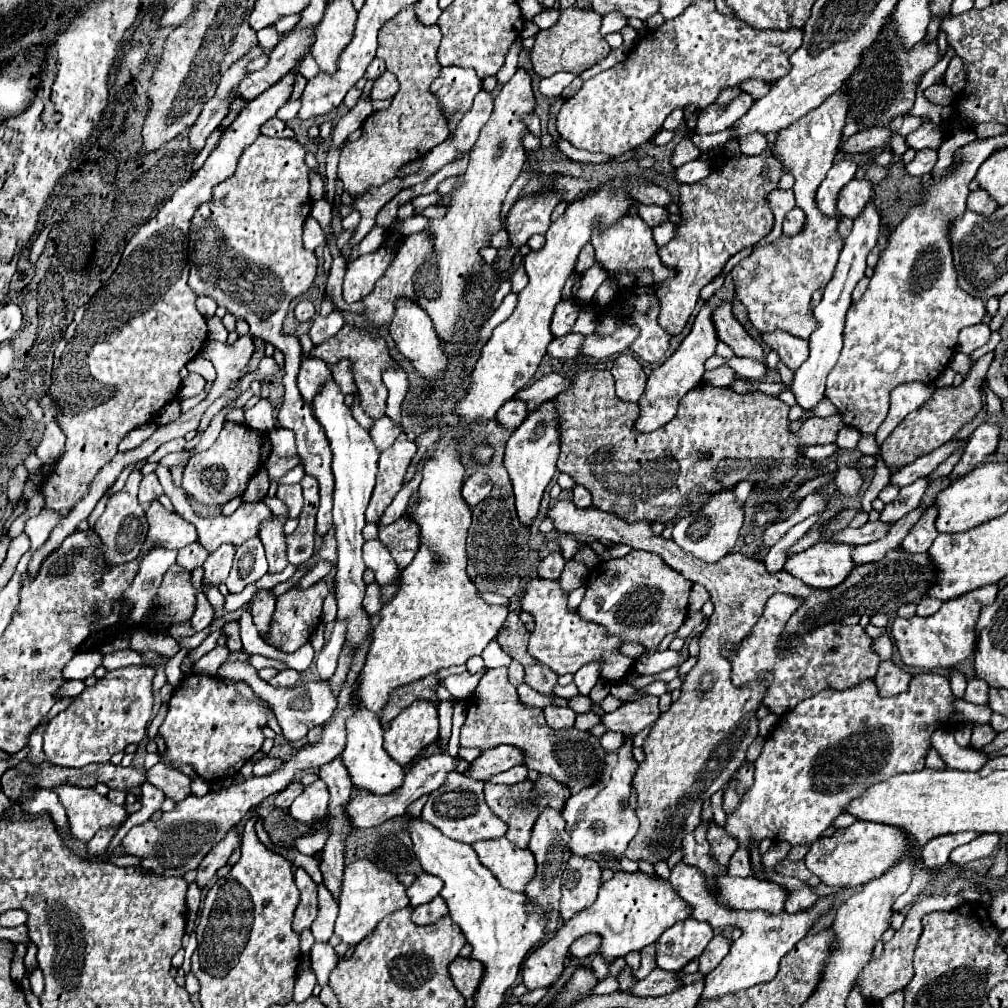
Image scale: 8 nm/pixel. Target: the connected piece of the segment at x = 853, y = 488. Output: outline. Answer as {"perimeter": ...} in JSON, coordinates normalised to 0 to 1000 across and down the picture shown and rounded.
{"perimeter":[[[831,463],[829,471],[827,471],[827,477],[831,481],[831,487],[837,493],[849,493],[851,487],[855,485],[853,469],[849,465],[843,465],[843,463]]]}

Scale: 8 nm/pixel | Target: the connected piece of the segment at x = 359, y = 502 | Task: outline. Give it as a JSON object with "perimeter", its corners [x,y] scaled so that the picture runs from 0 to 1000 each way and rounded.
{"perimeter":[[[331,376],[323,378],[319,386],[313,390],[310,398],[310,410],[315,416],[317,424],[323,430],[323,436],[329,443],[331,455],[329,455],[329,467],[333,473],[331,483],[331,525],[335,535],[335,561],[333,561],[333,594],[335,594],[335,614],[345,614],[345,636],[351,640],[351,646],[363,632],[363,626],[367,624],[367,612],[359,604],[359,594],[363,580],[359,576],[359,568],[363,566],[363,561],[359,557],[359,525],[363,521],[361,507],[365,503],[373,467],[375,467],[375,451],[377,447],[369,439],[363,426],[359,426],[351,414],[347,412],[347,406],[341,402],[341,392]]]}

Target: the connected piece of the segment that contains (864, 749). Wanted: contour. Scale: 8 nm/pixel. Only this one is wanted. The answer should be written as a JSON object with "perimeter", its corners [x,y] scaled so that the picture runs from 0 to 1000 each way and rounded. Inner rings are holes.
{"perimeter":[[[911,670],[903,676],[899,688],[875,693],[867,682],[867,674],[843,682],[839,686],[815,686],[804,693],[792,697],[792,701],[776,709],[760,731],[756,749],[748,757],[748,779],[738,789],[734,803],[722,809],[720,826],[728,828],[736,840],[744,840],[744,834],[754,836],[758,830],[781,834],[784,838],[808,836],[825,814],[837,807],[839,799],[855,789],[863,779],[887,771],[891,767],[903,767],[917,763],[917,751],[923,743],[923,731],[933,719],[940,719],[946,707],[946,689],[942,678],[935,670]]]}

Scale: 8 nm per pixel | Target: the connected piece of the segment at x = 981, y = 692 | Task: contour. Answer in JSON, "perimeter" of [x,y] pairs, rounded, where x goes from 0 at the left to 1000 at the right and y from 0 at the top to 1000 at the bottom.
{"perimeter":[[[974,674],[960,676],[956,693],[960,697],[966,697],[966,699],[980,699],[980,678],[974,676]]]}

